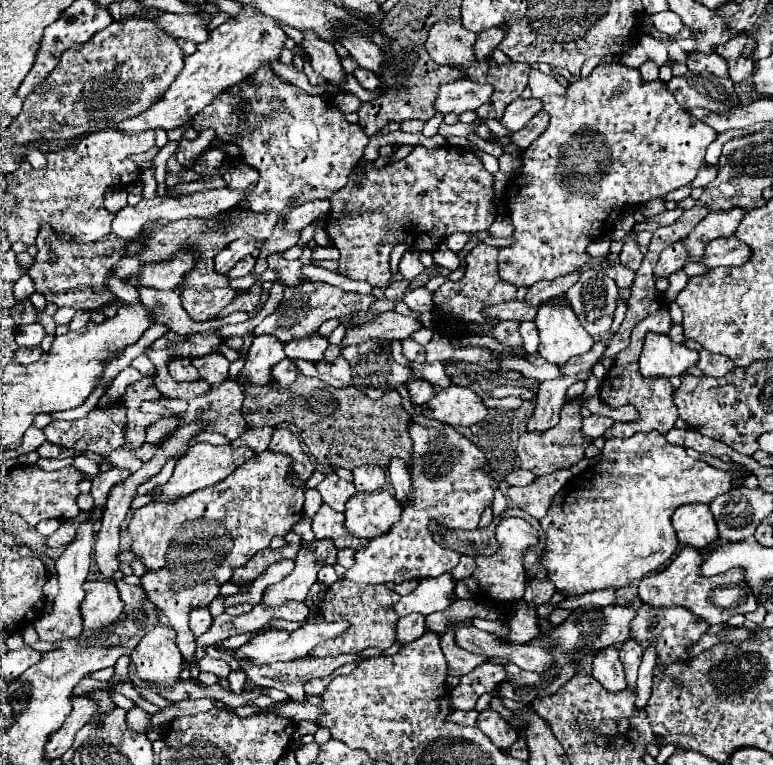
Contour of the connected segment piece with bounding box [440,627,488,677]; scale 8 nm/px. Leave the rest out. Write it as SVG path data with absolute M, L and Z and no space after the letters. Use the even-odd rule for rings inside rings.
M448 627L440 636L440 646L448 665L447 677L461 677L488 659L461 649L455 643L454 637L455 627Z

